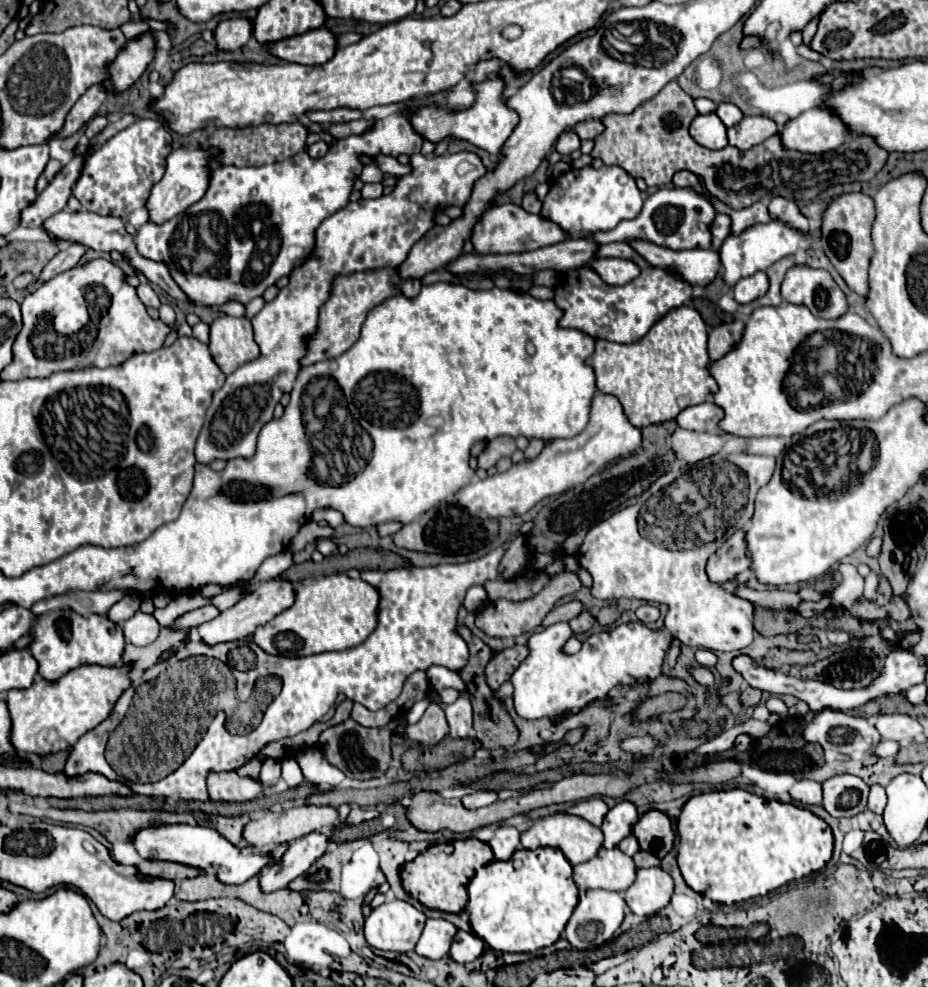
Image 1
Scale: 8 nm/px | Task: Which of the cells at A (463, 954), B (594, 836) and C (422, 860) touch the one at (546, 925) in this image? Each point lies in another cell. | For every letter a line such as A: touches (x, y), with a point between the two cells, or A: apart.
A: touches (480, 938)
B: touches (551, 846)
C: touches (476, 870)

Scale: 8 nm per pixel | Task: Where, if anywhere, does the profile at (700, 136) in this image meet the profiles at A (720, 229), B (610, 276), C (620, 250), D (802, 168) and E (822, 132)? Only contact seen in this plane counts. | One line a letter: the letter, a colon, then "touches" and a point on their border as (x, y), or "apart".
A: apart
B: apart
C: apart
D: touches (697, 142)
E: apart

